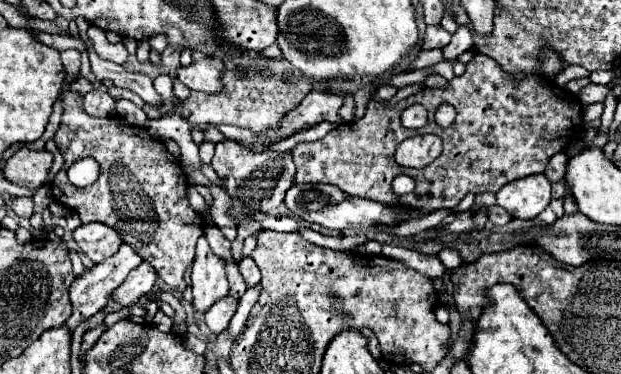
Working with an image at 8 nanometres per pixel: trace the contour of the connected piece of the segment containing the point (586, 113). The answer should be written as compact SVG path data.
M597 102L587 106L583 109L583 122L590 123L591 121L601 117L604 110L604 103Z

